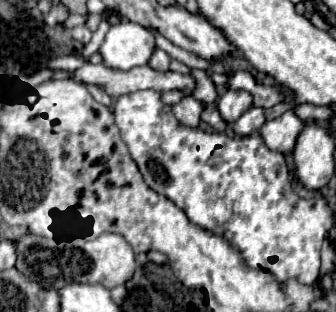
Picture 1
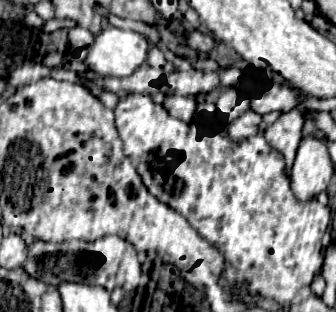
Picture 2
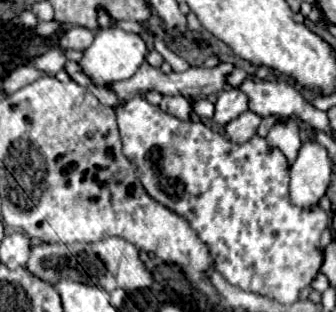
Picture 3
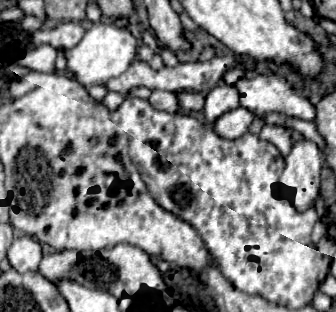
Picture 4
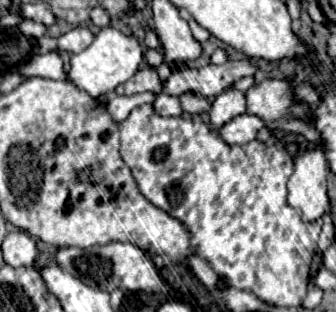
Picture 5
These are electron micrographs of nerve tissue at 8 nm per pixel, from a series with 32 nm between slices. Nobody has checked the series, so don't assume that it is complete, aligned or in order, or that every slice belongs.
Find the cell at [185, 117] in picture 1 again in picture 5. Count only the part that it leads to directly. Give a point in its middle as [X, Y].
[165, 105]

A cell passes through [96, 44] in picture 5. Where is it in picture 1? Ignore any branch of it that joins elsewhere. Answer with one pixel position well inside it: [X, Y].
[127, 45]

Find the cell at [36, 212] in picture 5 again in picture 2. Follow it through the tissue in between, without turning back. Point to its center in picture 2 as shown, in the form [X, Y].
[63, 174]

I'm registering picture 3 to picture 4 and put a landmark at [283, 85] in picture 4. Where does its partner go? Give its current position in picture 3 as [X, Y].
[291, 90]

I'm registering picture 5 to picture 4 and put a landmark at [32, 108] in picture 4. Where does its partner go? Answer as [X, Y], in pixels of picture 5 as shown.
[24, 103]

